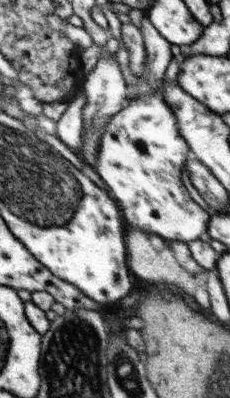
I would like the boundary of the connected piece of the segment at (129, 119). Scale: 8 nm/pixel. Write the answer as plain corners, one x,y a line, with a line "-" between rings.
134,96
128,100
128,106
107,123
97,152
95,170
101,180
111,188
113,198
121,203
125,220
130,228
157,235
165,240
180,241
187,244
203,240
210,242
208,226
212,213
203,209
187,192
181,182
181,168
187,164
191,155
187,139
179,129
179,119
172,108
159,96

